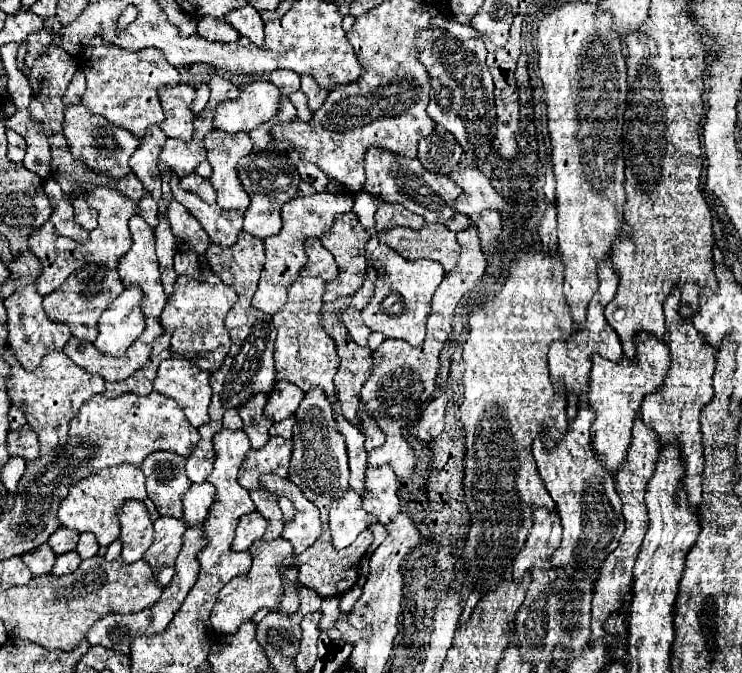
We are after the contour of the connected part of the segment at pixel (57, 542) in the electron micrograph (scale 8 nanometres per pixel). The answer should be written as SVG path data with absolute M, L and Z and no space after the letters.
M61 526L61 528L49 538L49 544L51 544L53 552L59 556L59 554L65 554L65 552L75 550L77 540L79 540L79 532L71 532L71 528L63 528L63 526Z

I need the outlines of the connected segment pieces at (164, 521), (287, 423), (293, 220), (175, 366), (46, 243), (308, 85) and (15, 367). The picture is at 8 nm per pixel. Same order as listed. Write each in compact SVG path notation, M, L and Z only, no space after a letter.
M161 516L155 520L155 540L151 548L145 552L143 560L153 568L155 580L159 588L165 588L175 572L175 558L181 548L181 536L185 532L185 522Z
M287 418L283 422L277 422L277 424L271 426L269 434L271 436L281 436L285 440L291 440L291 428L293 428L293 424L295 424L295 418Z
M321 192L321 194L313 194L307 198L293 198L287 204L283 204L281 208L281 218L283 218L283 228L277 236L269 236L265 240L265 266L261 272L261 280L257 286L257 292L251 300L251 304L255 308L274 315L283 308L285 300L287 300L287 288L297 280L299 270L307 264L307 254L303 250L303 240L313 236L319 238L323 236L323 232L327 232L333 224L335 214L339 212L349 212L353 208L353 196L335 196L329 192Z
M171 356L171 358L162 361L159 365L156 378L153 383L153 390L173 398L185 412L187 420L191 426L199 428L207 424L207 408L211 400L211 386L209 386L209 372L203 372L191 356Z
M95 186L91 192L83 190L83 194L87 196L91 206L99 212L99 224L93 232L89 232L89 240L85 244L59 236L51 222L45 222L37 232L33 232L29 236L29 250L43 264L43 270L41 270L37 282L35 282L35 288L41 296L59 288L69 274L73 274L77 268L81 268L85 264L101 264L105 268L115 270L117 264L119 264L119 258L123 254L127 254L129 248L131 248L131 236L129 236L127 222L133 214L139 214L139 206L135 206L135 202L131 202L129 198L119 196L119 192L111 190L111 188L97 188Z
M301 76L301 90L305 92L311 110L317 110L329 94L325 88L319 88L319 84L315 84L315 80L311 80L311 76Z
M9 346L1 352L1 356L11 366L9 380L7 380L7 394L13 406L19 406L25 410L27 424L33 428L33 432L39 436L39 450L41 454L53 454L57 448L61 448L67 440L69 432L69 420L77 416L79 408L95 394L101 394L105 388L103 378L79 368L73 364L61 350L55 350L47 354L39 368L33 372L23 370L15 359L13 351Z

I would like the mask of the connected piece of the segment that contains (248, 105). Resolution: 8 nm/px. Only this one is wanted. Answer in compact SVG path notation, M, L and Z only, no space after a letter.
M267 80L245 82L237 100L217 104L213 126L223 132L251 132L279 112L279 98L279 88Z

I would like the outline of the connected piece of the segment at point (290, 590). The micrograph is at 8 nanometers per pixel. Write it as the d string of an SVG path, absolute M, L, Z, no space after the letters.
M283 578L283 586L285 586L285 594L283 594L283 600L281 600L281 606L279 606L279 612L285 612L285 614L293 614L297 608L299 608L299 596L297 596L297 588L287 582Z

